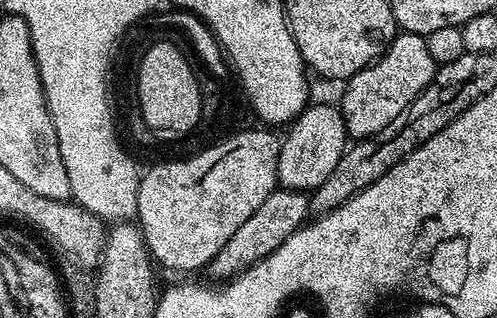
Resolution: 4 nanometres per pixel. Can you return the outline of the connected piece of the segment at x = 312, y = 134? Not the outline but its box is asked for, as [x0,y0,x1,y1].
[277,102,350,192]

